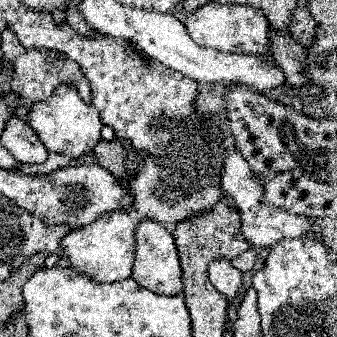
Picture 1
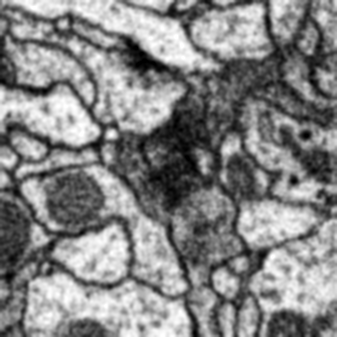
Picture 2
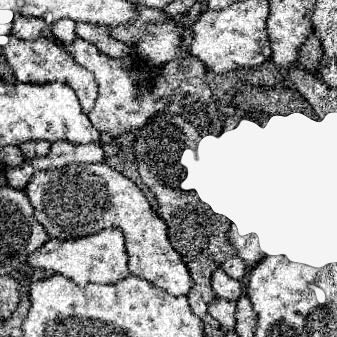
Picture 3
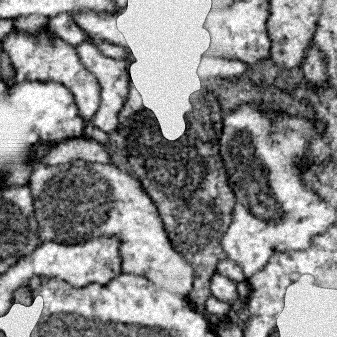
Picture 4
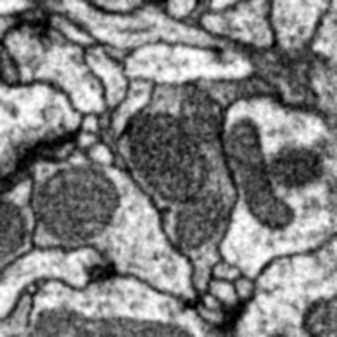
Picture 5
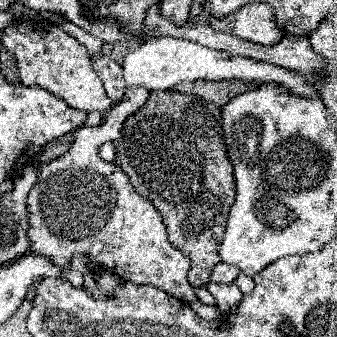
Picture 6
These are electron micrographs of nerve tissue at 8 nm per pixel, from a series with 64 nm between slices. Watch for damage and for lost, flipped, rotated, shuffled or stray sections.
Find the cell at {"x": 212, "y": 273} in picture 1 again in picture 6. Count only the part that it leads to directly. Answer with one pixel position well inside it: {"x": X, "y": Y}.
{"x": 228, "y": 297}

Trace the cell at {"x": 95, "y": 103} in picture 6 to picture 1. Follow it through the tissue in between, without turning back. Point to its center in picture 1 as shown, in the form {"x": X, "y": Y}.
{"x": 38, "y": 72}

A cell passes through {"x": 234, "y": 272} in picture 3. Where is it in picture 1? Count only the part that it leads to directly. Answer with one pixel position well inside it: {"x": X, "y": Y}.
{"x": 245, "y": 263}

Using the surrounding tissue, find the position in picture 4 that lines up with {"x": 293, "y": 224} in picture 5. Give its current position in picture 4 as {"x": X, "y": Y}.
{"x": 293, "y": 224}

